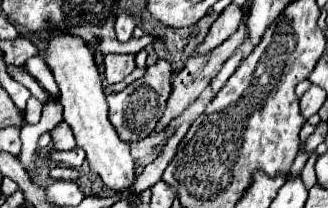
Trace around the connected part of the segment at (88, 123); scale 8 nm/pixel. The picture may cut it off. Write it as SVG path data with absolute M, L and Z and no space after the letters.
M55 27L51 31L43 59L51 69L55 83L59 85L59 103L63 105L63 121L67 121L69 127L73 129L77 147L81 147L87 153L91 171L95 171L103 179L103 183L113 191L129 189L129 185L135 181L135 163L129 153L129 143L123 143L117 137L113 125L109 125L107 101L101 87L101 75L95 65L93 51L81 37L63 33Z

